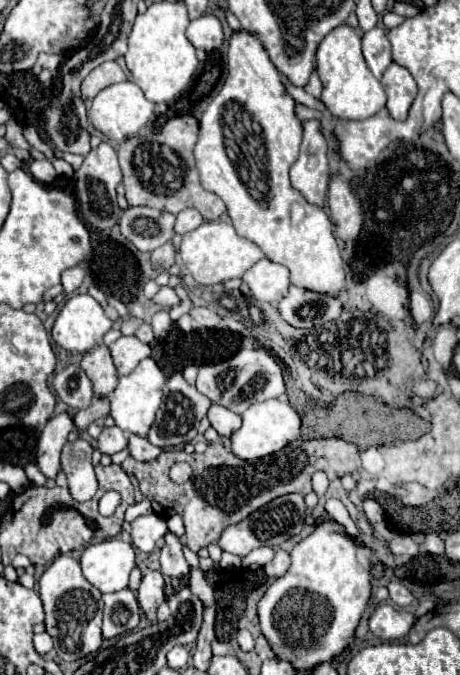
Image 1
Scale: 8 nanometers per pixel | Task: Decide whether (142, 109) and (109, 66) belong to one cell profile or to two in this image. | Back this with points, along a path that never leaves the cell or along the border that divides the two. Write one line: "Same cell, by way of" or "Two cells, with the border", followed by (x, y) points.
Two cells, with the border (89, 104), (99, 94), (99, 91), (102, 91), (105, 87), (115, 83), (122, 83), (129, 79)

